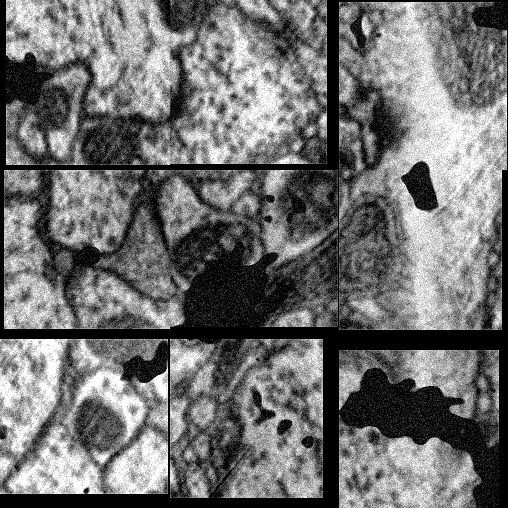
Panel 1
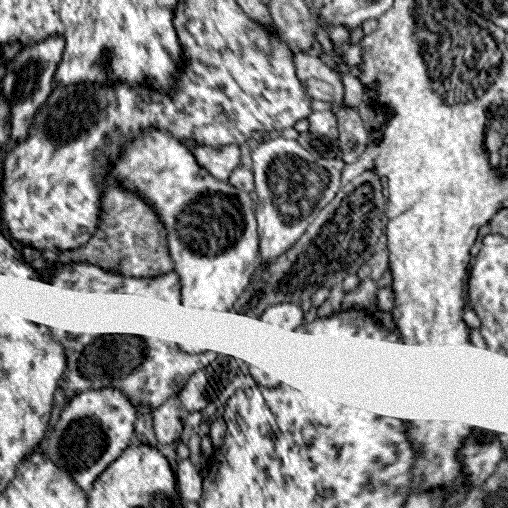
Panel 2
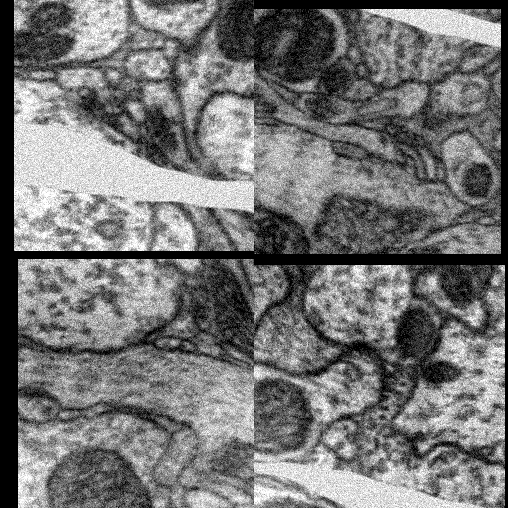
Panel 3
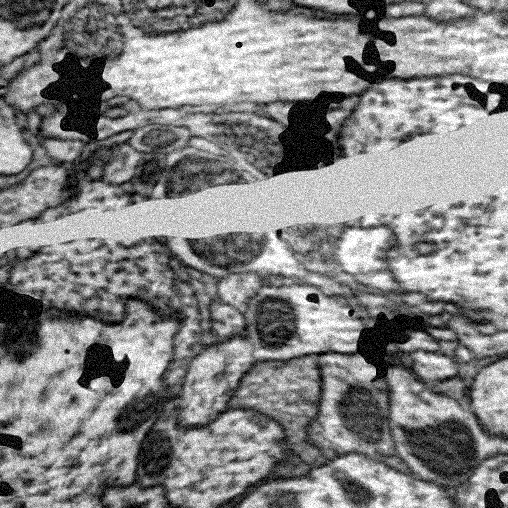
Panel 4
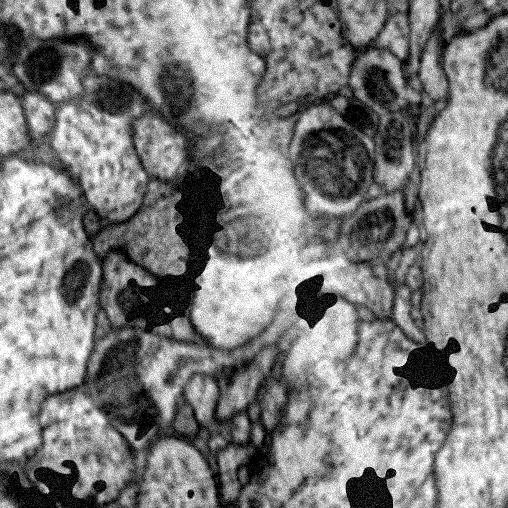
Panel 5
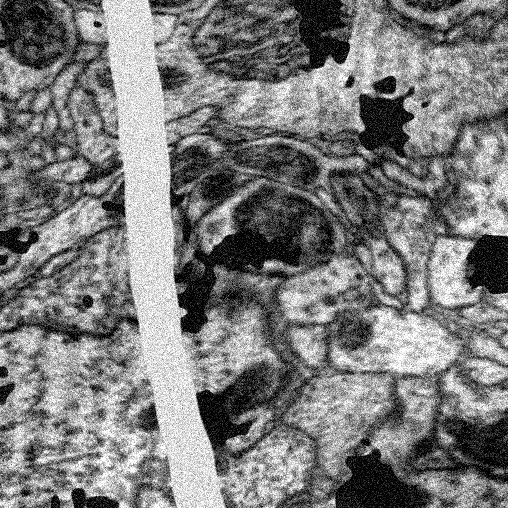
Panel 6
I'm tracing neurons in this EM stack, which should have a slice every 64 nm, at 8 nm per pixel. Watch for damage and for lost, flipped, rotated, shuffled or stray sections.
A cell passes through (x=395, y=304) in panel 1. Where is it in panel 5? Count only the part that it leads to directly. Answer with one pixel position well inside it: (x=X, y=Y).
(x=415, y=278)

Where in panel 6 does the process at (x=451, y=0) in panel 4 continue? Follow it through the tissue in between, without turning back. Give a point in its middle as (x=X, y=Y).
(x=478, y=25)

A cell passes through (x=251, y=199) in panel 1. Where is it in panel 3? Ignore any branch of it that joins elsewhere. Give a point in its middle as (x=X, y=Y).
(x=323, y=462)

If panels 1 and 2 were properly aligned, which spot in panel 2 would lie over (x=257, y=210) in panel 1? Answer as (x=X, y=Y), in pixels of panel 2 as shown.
(x=252, y=181)

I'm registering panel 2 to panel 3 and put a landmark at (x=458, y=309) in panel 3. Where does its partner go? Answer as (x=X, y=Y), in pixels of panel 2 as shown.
(x=44, y=75)

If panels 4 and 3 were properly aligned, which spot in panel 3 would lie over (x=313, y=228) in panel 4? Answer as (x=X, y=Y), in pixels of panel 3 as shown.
(x=222, y=286)

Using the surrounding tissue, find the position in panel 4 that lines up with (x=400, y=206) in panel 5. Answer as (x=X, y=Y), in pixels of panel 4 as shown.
(x=227, y=126)

